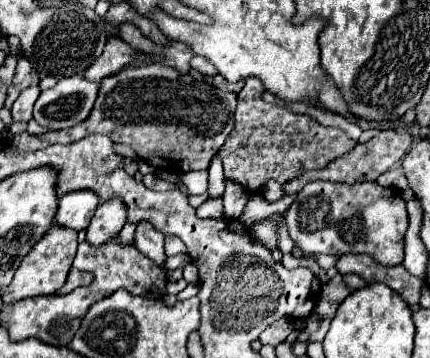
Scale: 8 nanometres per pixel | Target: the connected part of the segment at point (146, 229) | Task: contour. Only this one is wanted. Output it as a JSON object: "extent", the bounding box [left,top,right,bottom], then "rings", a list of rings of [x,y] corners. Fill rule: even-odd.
{"extent":[135,223,165,267],"rings":[[[139,223],[137,233],[135,233],[135,247],[147,255],[155,265],[163,267],[165,265],[165,235],[161,231],[155,231],[151,223]]]}

